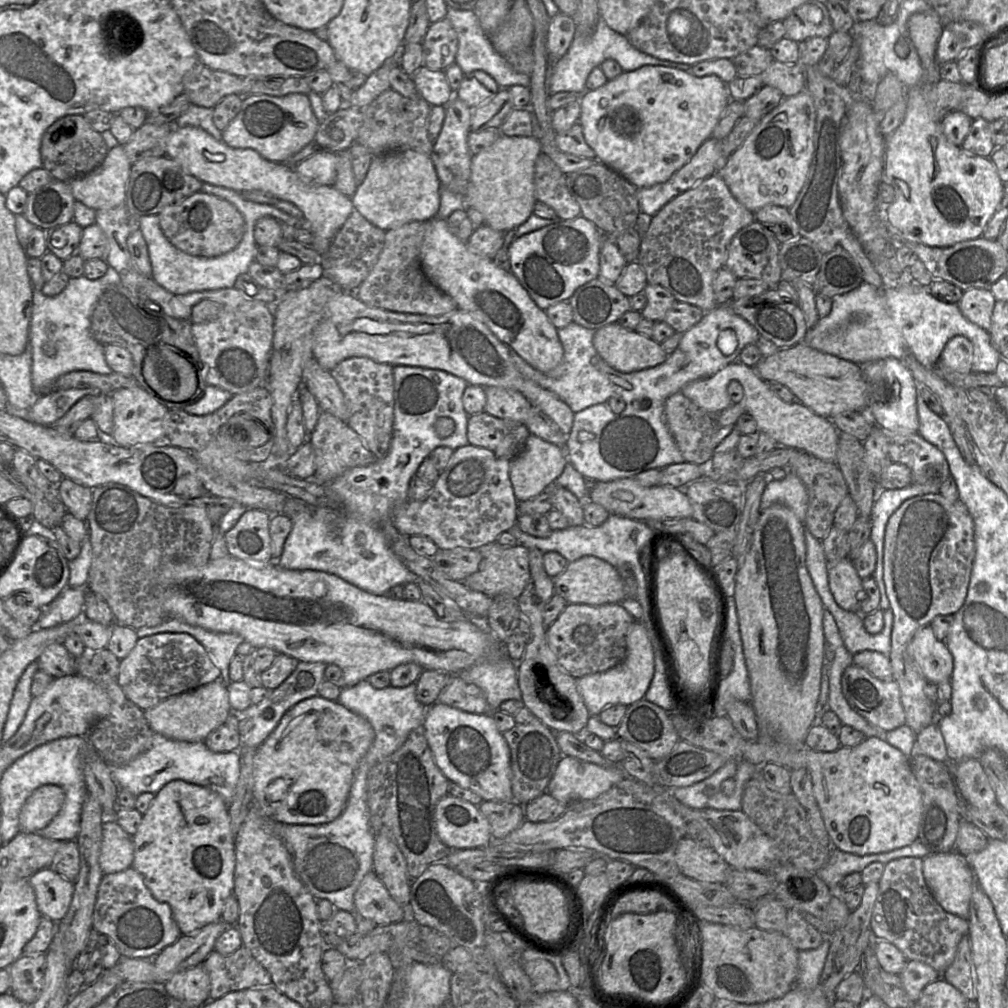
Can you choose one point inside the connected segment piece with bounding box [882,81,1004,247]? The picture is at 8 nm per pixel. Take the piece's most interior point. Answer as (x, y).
(944, 195)

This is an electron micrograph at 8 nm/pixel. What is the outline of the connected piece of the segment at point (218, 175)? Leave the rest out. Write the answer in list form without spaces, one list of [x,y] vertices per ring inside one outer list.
[[[174,127],[168,139],[166,156],[180,164],[185,173],[203,183],[238,193],[260,190],[279,200],[291,202],[303,212],[308,228],[313,234],[311,247],[320,255],[325,254],[335,233],[354,211],[351,197],[344,195],[335,187],[306,183],[294,167],[268,161],[253,149],[231,148],[199,127]]]

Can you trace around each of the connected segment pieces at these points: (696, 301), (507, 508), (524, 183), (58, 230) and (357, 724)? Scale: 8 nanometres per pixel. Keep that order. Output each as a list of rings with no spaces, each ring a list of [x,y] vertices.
[[[715,173],[673,198],[651,217],[636,261],[646,274],[647,284],[664,287],[678,302],[697,306],[704,312],[711,311],[719,306],[713,283],[718,271],[725,266],[730,242],[739,230],[754,221],[754,213],[735,199],[721,174]]]
[[[471,444],[456,449],[449,460],[448,466],[439,474],[439,477],[433,484],[432,492],[427,499],[424,501],[407,500],[395,508],[393,516],[395,528],[401,535],[404,535],[407,538],[415,535],[428,537],[437,545],[438,549],[440,550],[452,550],[456,548],[477,549],[489,543],[495,542],[503,532],[507,532],[512,526],[517,524],[519,502],[515,497],[513,486],[510,480],[510,462],[510,460],[497,457],[488,449],[473,446]]]
[[[500,135],[488,148],[472,156],[471,176],[465,194],[467,207],[478,210],[484,224],[496,231],[508,232],[523,224],[536,203],[534,168],[542,144],[534,136]]]
[[[72,221],[43,231],[47,252],[53,253],[62,261],[74,254],[78,254],[83,228],[77,223]]]
[[[321,696],[300,701],[256,749],[254,804],[280,823],[320,825],[335,820],[346,806],[355,770],[374,739],[369,721],[339,702]]]

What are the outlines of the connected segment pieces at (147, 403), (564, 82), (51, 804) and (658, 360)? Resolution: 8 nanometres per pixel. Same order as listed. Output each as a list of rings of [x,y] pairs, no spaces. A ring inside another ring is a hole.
[[[139,385],[121,388],[113,392],[114,427],[112,437],[115,444],[132,447],[163,442],[166,439],[164,418],[168,408],[157,401]]]
[[[600,16],[595,31],[591,35],[579,35],[576,26],[574,39],[567,52],[552,66],[548,78],[548,94],[553,95],[558,92],[582,94],[587,89],[586,81],[590,72],[595,67],[599,67],[606,59],[617,61],[625,72],[634,71],[644,65],[667,66],[685,72],[688,72],[691,68],[687,64],[660,60],[639,51],[629,42],[625,35],[611,29],[604,18]]]
[[[45,784],[35,789],[21,809],[20,831],[36,833],[47,827],[62,809],[64,801],[65,792],[58,785]]]
[[[616,322],[595,330],[593,346],[608,365],[623,373],[652,368],[663,363],[668,357],[660,343],[637,333],[635,330],[627,330]]]

